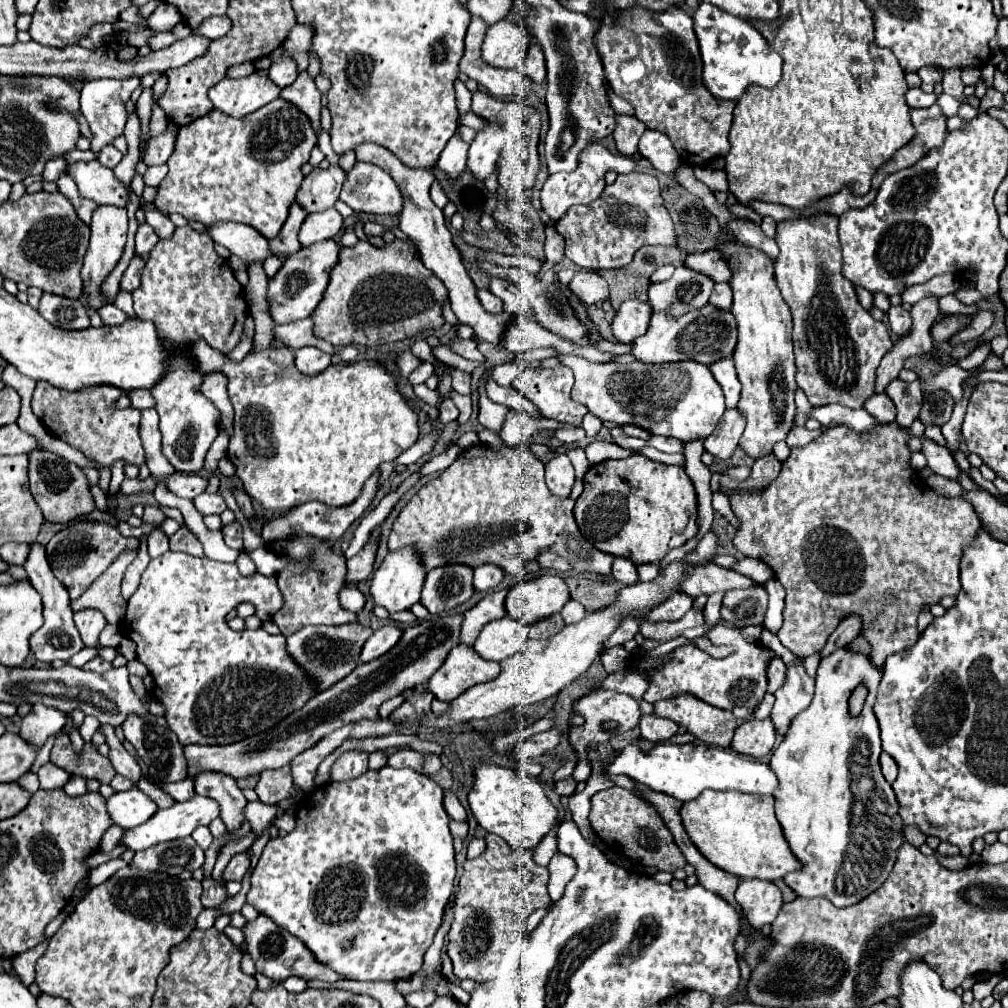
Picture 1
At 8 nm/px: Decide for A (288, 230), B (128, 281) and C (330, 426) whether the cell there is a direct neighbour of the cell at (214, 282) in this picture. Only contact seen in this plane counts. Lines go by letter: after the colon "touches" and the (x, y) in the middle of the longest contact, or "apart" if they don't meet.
A: apart
B: touches (140, 276)
C: touches (207, 344)

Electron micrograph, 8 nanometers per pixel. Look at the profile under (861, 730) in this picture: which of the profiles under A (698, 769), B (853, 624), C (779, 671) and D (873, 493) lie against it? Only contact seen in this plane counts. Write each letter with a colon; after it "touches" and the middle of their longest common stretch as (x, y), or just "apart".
A: touches (775, 778)
B: touches (833, 652)
C: apart
D: touches (872, 664)

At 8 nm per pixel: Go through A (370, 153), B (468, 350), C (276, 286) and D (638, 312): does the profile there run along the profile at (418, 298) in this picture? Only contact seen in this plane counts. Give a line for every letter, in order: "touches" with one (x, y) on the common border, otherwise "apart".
A: touches (430, 269)
B: apart
C: touches (328, 280)
D: apart

